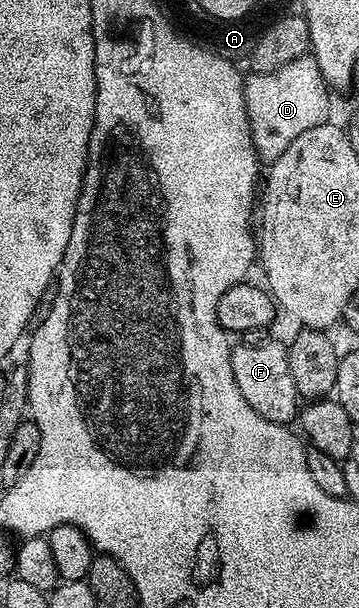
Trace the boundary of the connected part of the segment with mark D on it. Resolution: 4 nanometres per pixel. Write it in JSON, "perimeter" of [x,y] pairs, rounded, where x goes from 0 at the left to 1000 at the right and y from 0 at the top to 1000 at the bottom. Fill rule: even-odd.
{"perimeter":[[[869,92],[813,99],[758,120],[694,122],[677,138],[702,229],[733,265],[769,265],[841,217],[897,206],[922,192],[919,151]]]}

